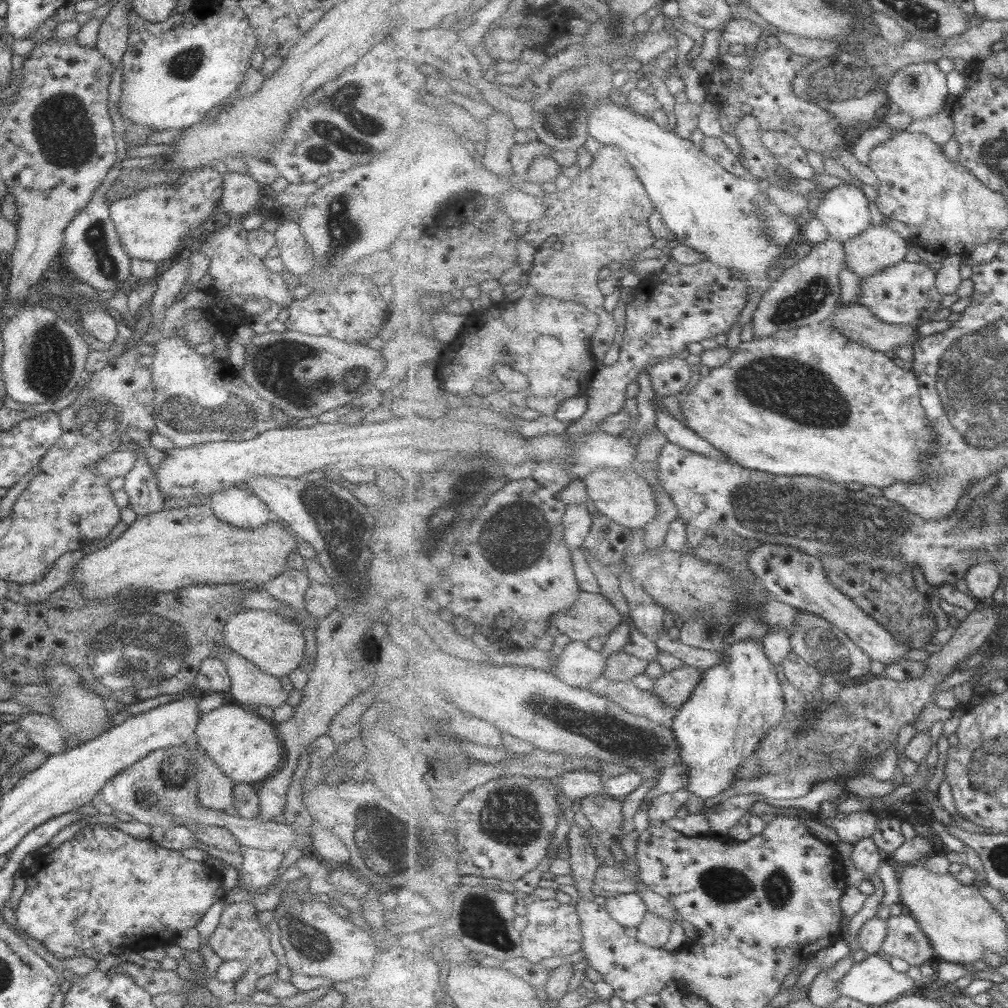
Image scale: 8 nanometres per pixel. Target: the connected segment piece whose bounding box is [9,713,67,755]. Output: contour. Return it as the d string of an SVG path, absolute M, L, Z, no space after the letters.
M27 713L11 717L9 720L17 724L16 730L25 732L32 748L37 748L48 755L60 755L67 750L64 747L65 736L61 727L49 714Z

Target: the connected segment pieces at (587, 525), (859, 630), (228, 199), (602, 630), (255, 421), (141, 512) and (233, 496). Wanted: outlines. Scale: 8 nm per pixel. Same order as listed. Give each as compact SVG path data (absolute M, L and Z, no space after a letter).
M569 504L564 516L565 544L570 551L574 548L584 550L587 536L592 530L593 520L584 504Z
M765 543L755 547L748 554L748 563L751 570L762 580L765 589L777 600L832 622L837 628L843 629L859 648L869 654L872 660L891 664L899 657L906 659L911 645L897 640L893 632L861 610L847 594L837 590L829 580L819 557L811 556L795 546Z
M225 172L222 175L223 190L218 204L227 216L243 217L251 208L257 209L264 190L249 175Z
M582 590L571 609L565 609L553 616L551 625L572 641L581 642L597 637L606 640L614 628L624 621L619 610L603 594L586 593Z
M172 336L160 339L154 345L155 353L149 365L153 383L152 412L153 424L157 433L166 436L175 448L185 448L209 441L249 440L260 432L282 424L271 417L272 405L258 397L258 394L245 382L242 375L228 363L212 359L210 354L195 353L182 338Z
M135 444L133 455L137 457L131 470L123 476L123 492L129 501L128 507L136 517L149 515L163 510L165 496L157 489L157 478L147 466L143 449Z
M221 489L209 496L206 505L217 520L235 528L253 530L265 525L272 515L267 506L247 490Z

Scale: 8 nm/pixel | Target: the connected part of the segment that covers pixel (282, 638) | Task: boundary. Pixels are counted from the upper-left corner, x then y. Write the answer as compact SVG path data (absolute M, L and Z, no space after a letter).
M248 610L229 616L222 628L222 638L227 648L254 664L261 672L280 679L299 668L304 656L301 626L290 622L273 611Z

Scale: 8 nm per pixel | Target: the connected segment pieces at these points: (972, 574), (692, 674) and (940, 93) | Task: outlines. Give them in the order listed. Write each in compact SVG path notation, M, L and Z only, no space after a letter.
M991 560L971 566L965 580L971 596L980 602L989 602L1001 584L1002 573L1000 567Z
M682 665L665 671L661 677L655 679L651 691L660 696L666 706L679 710L692 698L693 691L703 679L702 669Z
M936 62L914 63L898 70L889 83L889 96L891 102L899 106L899 110L903 114L909 114L913 118L913 122L925 120L929 116L935 116L945 109L947 95L950 93L948 89L948 78L939 70Z

